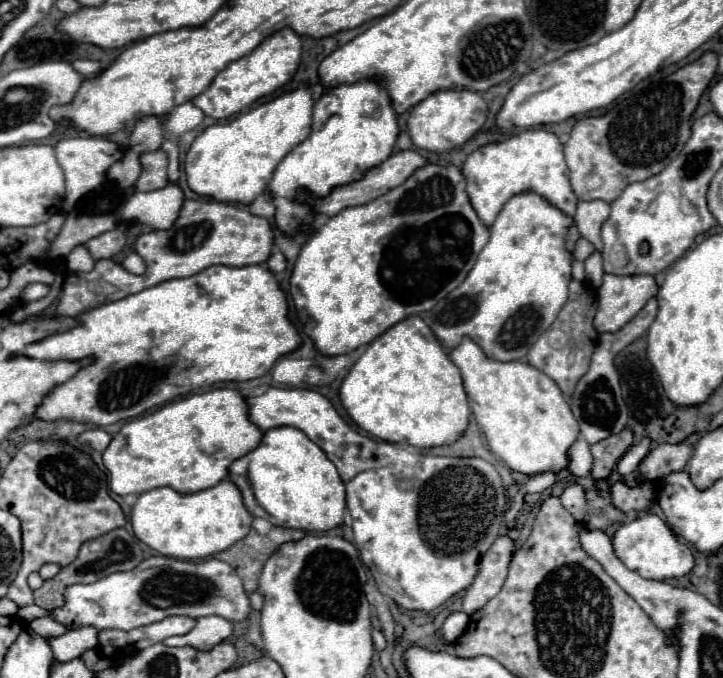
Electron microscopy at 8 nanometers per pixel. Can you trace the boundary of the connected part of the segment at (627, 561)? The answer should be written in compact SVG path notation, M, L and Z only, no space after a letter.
M646 513L640 519L634 519L626 525L620 525L612 537L612 547L618 559L632 571L640 573L646 579L676 579L692 571L694 557L688 545L680 543L676 535L670 531L670 527L654 513Z

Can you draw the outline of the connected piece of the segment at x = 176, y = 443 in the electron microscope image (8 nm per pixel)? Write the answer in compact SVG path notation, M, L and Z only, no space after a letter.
M234 389L194 393L124 423L102 453L110 475L110 489L116 495L140 495L158 487L172 487L178 493L198 493L214 487L226 477L234 459L258 447L262 433L248 421L246 401Z

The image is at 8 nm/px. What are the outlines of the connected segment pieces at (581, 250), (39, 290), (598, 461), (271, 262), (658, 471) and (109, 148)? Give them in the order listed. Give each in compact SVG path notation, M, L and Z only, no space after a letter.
M580 237L580 239L578 239L578 243L576 243L576 249L574 249L574 257L576 257L578 261L584 261L592 251L594 251L592 243L590 243L588 239Z
M34 283L34 285L28 285L28 287L24 289L24 293L22 293L22 299L24 299L24 301L36 301L36 299L42 299L42 297L46 297L46 295L48 295L48 291L50 291L50 287L48 287L48 285Z
M624 429L620 433L610 435L592 445L592 455L594 455L592 475L594 475L594 479L606 479L610 475L610 471L616 467L618 459L632 445L632 439L634 439L634 435L628 429Z
M274 251L274 253L268 257L266 265L268 265L268 269L270 269L272 273L280 273L280 271L286 269L286 259L284 259L284 255L282 255L280 251Z
M694 433L678 445L670 445L670 443L652 445L646 457L642 459L638 471L642 473L644 479L650 479L650 481L664 479L672 471L682 471L688 459L692 457L692 445L698 441L698 437L700 433Z
M74 137L74 139L62 139L56 143L56 159L66 175L66 197L62 203L64 211L74 211L80 203L80 199L88 197L92 191L96 191L106 181L106 171L112 167L112 163L120 161L124 151L120 145L112 143L106 137Z

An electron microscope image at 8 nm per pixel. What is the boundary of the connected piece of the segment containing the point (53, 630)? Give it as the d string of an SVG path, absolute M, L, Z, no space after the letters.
M38 617L38 619L32 619L28 623L28 627L32 631L36 631L38 635L42 635L44 639L52 639L52 637L58 637L62 633L66 633L66 627L62 627L62 623L50 619L50 617Z

